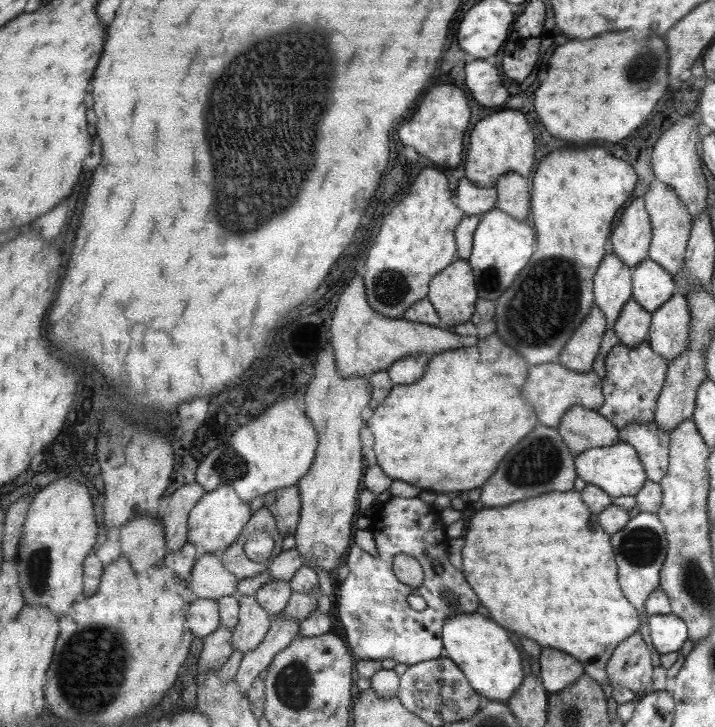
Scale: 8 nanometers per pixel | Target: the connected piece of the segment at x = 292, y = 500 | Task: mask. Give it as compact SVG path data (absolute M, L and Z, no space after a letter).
M296 484L266 493L264 507L272 511L280 530L288 536L297 532L301 522L302 503L301 491Z

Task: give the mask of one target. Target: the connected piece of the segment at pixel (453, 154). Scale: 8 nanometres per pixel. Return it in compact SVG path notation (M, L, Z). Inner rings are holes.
M438 86L432 92L426 94L426 98L420 102L418 110L416 110L416 120L414 116L404 122L398 130L400 142L404 146L412 146L418 150L418 154L426 156L428 160L436 162L436 164L444 164L444 166L452 166L456 168L462 162L462 138L464 132L470 126L470 104L468 98L464 94L462 88L458 86Z

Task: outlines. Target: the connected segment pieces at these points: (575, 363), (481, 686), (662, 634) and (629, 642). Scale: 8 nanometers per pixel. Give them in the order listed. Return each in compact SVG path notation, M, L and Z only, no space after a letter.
M594 304L593 309L577 328L577 332L570 338L569 344L562 349L558 362L573 371L588 372L596 362L606 330L608 319Z
M456 613L446 617L443 628L445 656L453 659L465 673L470 686L488 700L508 700L524 680L522 658L508 638L508 632L480 614Z
M674 613L650 615L648 622L654 648L660 655L678 653L688 640L686 622Z
M634 633L621 642L618 650L614 650L613 656L607 663L609 685L614 688L628 688L638 698L644 698L651 692L652 686L652 660L650 650L646 648L640 633Z

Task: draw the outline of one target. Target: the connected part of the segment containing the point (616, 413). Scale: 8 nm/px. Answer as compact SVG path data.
M648 340L636 348L621 343L614 346L605 360L605 402L598 409L598 414L604 415L618 429L632 422L642 424L654 421L657 400L664 388L668 368L667 360L650 346Z

